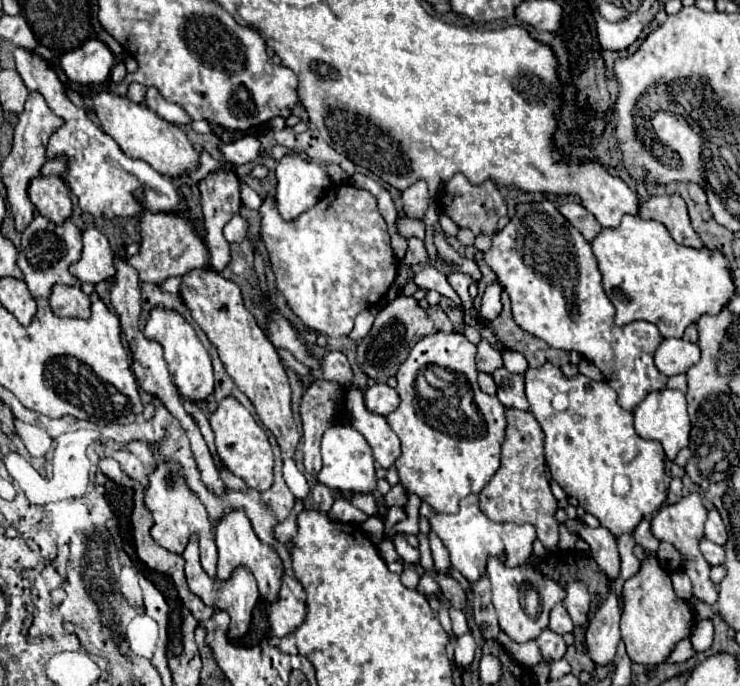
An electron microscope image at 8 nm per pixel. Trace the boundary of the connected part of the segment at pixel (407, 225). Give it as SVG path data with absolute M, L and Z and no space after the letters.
M403 216L403 218L397 218L397 232L403 236L403 238L423 238L425 236L425 226L421 220L417 218L409 218L409 216Z

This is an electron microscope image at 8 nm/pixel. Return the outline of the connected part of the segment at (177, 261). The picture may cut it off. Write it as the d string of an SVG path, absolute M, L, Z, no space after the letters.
M145 212L141 216L141 238L143 244L139 254L127 258L127 262L131 262L131 266L139 272L141 282L161 284L169 276L183 276L195 268L205 268L205 264L209 262L209 252L205 244L195 234L193 226L187 222L185 216Z

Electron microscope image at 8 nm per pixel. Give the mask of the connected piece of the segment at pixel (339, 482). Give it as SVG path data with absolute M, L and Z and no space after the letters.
M349 424L329 426L323 434L321 442L323 468L317 474L317 482L327 486L329 490L349 490L349 492L375 492L377 476L375 476L375 460L365 438Z

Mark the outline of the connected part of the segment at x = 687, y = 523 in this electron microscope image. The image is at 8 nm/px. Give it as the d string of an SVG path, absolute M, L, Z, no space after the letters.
M691 492L687 496L683 496L679 502L675 504L665 504L659 508L657 516L651 522L651 530L655 534L657 540L665 540L669 544L673 544L681 556L683 556L683 570L687 572L687 576L693 582L693 596L705 604L715 604L719 594L717 588L713 586L713 582L709 580L709 562L703 558L701 550L699 550L699 540L703 538L703 526L707 520L707 508L703 506L703 498L697 492Z

